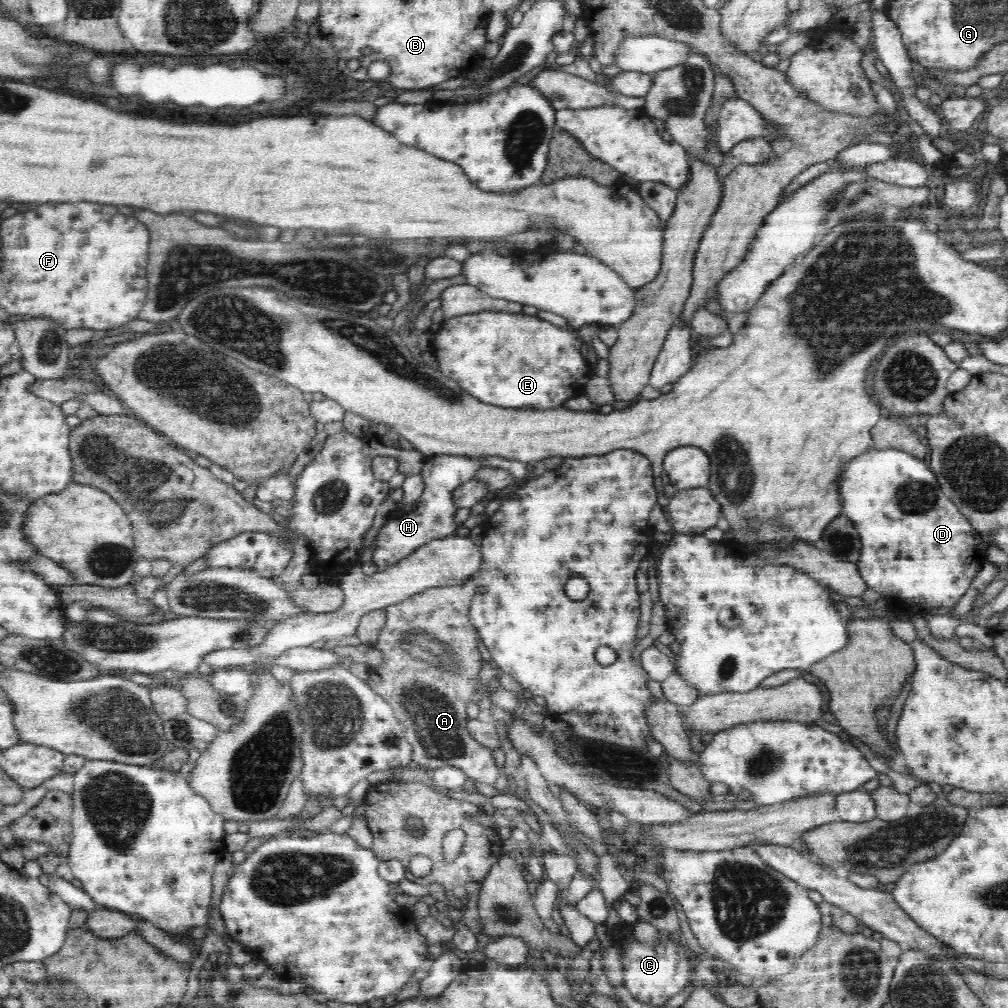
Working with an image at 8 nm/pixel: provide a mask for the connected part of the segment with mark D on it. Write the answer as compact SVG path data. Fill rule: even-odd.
M870 448L868 452L852 458L844 472L842 472L842 482L840 482L840 496L842 496L842 514L846 518L852 521L854 528L858 531L861 538L862 550L860 558L857 560L858 571L866 584L872 590L878 592L887 600L887 610L907 613L908 615L920 615L924 617L926 613L930 612L933 608L946 607L949 609L954 608L958 603L958 600L966 594L966 590L972 579L978 574L982 564L986 562L986 552L988 552L988 544L983 540L983 537L976 532L970 521L966 519L962 513L958 510L958 507L954 504L954 501L948 500L942 492L942 488L938 486L938 480L936 475L930 470L928 462L920 460L911 454L906 454L902 450L894 450L894 448L888 448L888 450L878 450L877 448Z

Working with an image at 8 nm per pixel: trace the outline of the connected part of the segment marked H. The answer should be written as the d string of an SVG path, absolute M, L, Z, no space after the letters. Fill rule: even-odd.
M433 455L430 462L425 462L420 472L424 481L424 492L416 502L409 506L399 506L391 512L375 537L376 547L371 562L376 565L377 570L382 572L394 566L431 540L456 535L456 530L463 524L454 521L454 514L458 507L454 503L452 492L460 484L472 479L472 476L482 467L484 467L482 458L458 455Z

